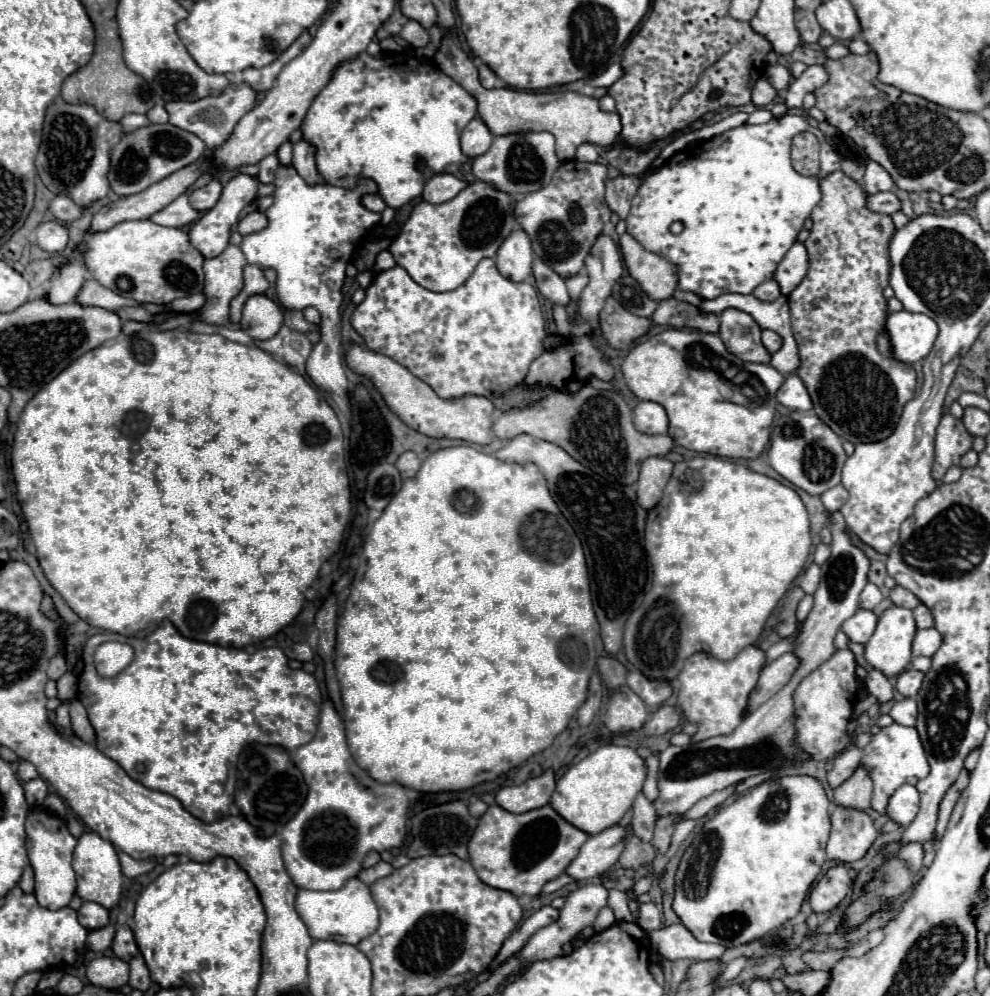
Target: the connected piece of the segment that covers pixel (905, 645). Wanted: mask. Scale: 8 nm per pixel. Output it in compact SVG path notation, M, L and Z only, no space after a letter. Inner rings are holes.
M890 607L878 621L878 627L866 643L866 661L886 677L900 675L912 659L912 639L916 623L910 609Z

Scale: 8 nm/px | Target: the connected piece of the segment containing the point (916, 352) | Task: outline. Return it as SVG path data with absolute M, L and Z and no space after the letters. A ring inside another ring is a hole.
M910 311L890 313L886 329L890 333L894 357L904 363L922 361L938 337L938 325L934 319Z

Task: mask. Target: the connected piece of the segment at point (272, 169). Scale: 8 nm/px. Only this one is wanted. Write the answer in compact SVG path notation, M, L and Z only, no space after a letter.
M276 153L266 155L258 165L260 165L258 179L260 179L262 183L272 183L272 181L274 181L274 173L276 173L276 169L278 169L278 165L280 165L278 155L276 155Z

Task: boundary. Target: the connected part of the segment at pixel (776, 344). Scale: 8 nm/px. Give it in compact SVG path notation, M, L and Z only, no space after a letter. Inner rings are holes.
M762 331L762 343L764 343L764 347L766 347L770 353L774 353L774 351L778 351L778 349L782 347L782 339L780 339L780 335L774 333L774 331Z

